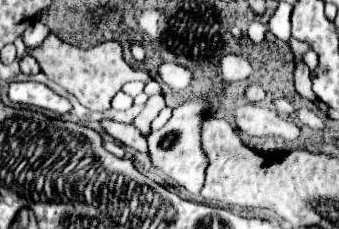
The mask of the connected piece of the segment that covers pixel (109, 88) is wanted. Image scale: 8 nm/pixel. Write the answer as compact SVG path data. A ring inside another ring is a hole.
M49 34L47 42L43 42L43 46L39 46L39 50L31 50L29 54L33 54L33 58L39 62L43 74L49 80L63 86L85 108L89 108L93 112L109 110L113 96L123 88L123 84L127 84L131 80L149 78L147 72L135 70L125 62L122 45L116 40L105 41L93 48L81 50L77 46L71 46L63 40L59 40L55 34Z

